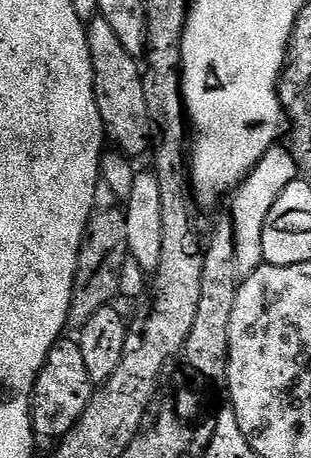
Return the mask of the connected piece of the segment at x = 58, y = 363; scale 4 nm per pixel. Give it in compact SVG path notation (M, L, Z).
M62 337L60 342L55 343L39 376L35 380L33 389L33 432L38 439L53 438L60 440L64 438L75 424L87 412L87 404L91 404L95 384L91 375L87 373L87 363L83 360L83 348L80 341Z

